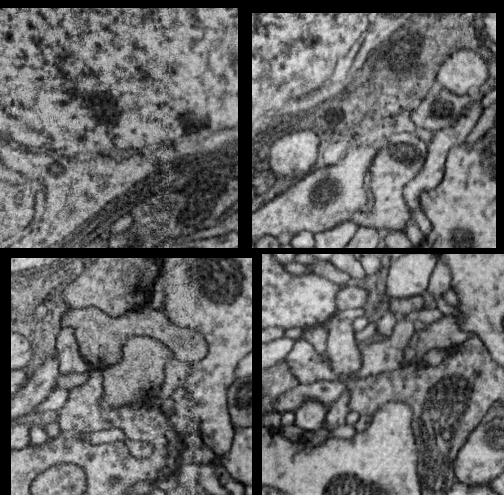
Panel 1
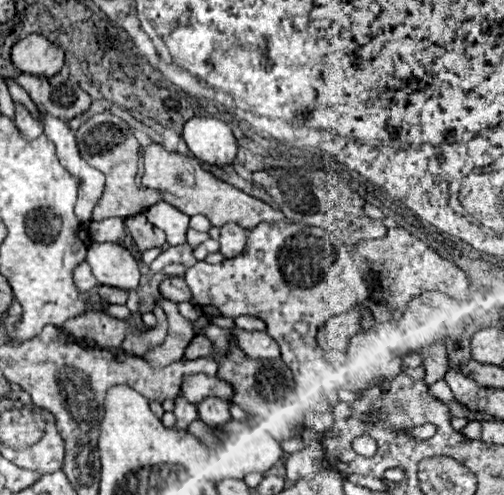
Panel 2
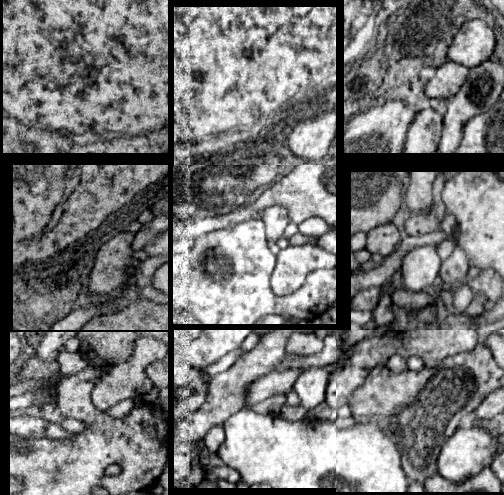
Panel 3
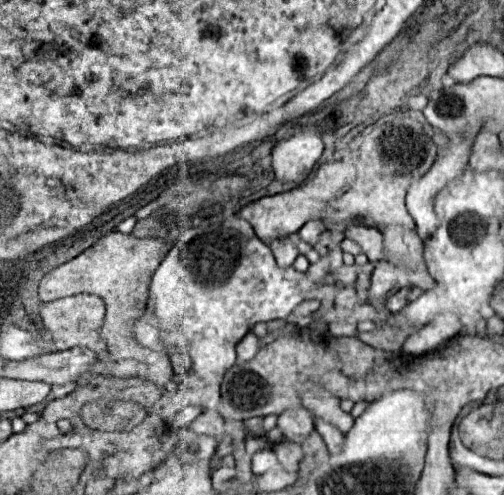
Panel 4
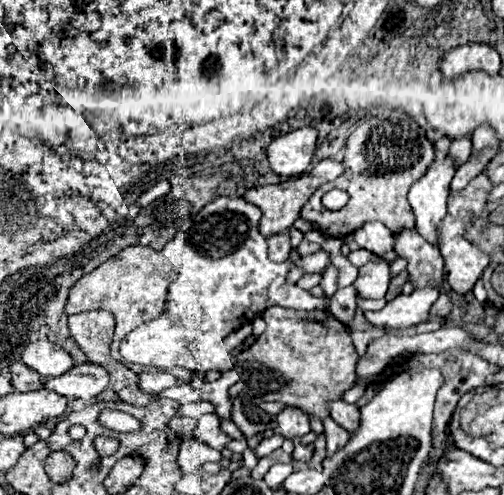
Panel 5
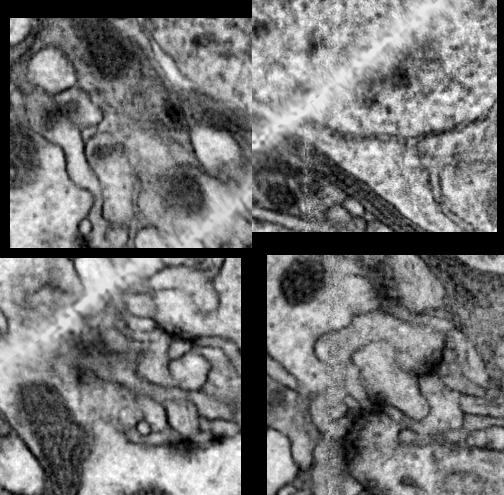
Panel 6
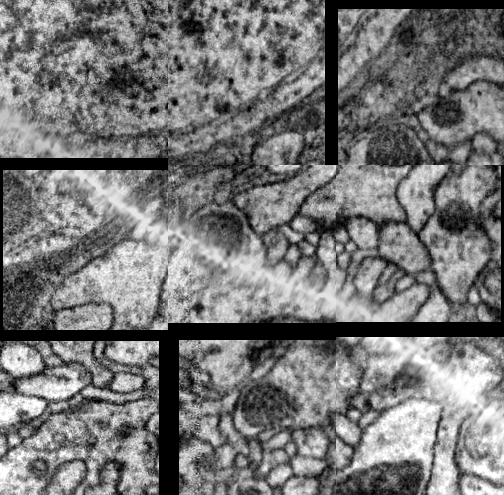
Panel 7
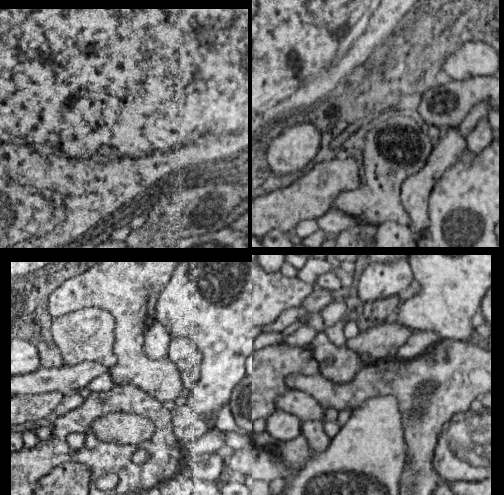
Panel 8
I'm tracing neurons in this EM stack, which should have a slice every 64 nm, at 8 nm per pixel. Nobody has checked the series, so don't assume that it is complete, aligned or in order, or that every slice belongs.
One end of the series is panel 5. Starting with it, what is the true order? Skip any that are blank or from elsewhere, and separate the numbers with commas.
5, 7, 4, 8, 2, 1, 6, 3

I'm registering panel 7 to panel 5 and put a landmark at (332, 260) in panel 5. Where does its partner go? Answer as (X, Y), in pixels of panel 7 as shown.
(326, 261)

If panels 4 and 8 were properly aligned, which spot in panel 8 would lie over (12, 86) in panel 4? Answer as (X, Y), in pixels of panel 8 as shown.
(8, 94)

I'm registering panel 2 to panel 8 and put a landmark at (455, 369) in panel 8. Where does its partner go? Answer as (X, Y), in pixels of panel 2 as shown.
(42, 357)

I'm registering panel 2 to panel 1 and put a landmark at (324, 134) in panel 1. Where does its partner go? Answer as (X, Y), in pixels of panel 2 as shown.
(179, 117)

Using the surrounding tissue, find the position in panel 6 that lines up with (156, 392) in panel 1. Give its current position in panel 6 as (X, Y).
(365, 394)

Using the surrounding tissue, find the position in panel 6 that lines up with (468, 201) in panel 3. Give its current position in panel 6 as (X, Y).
(65, 207)

